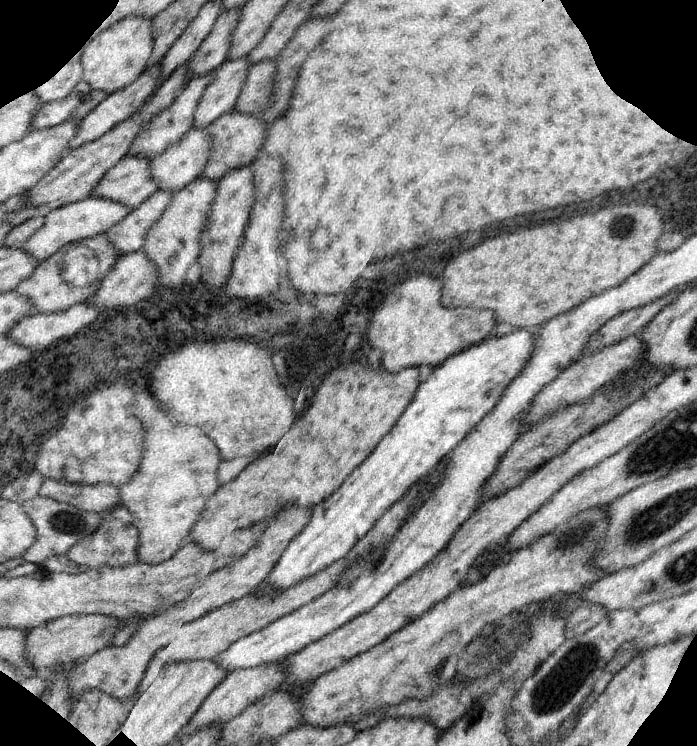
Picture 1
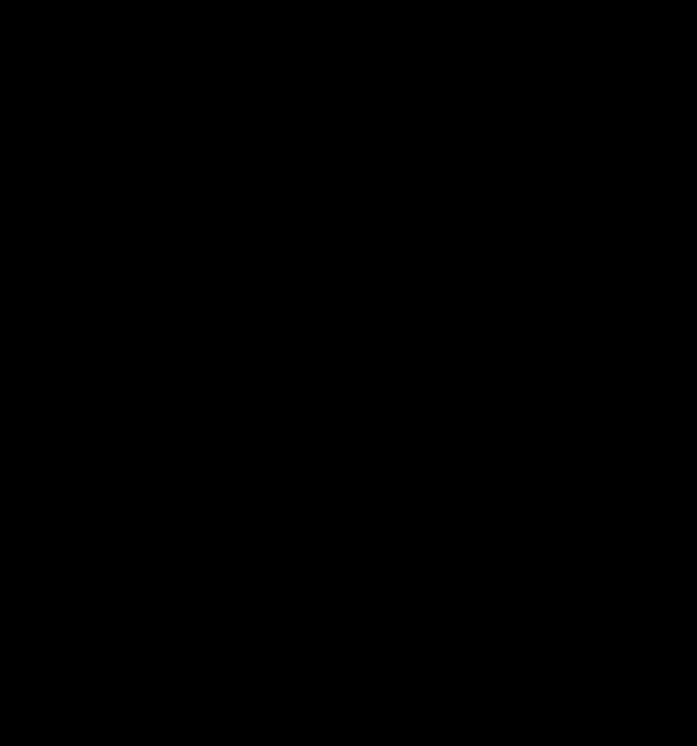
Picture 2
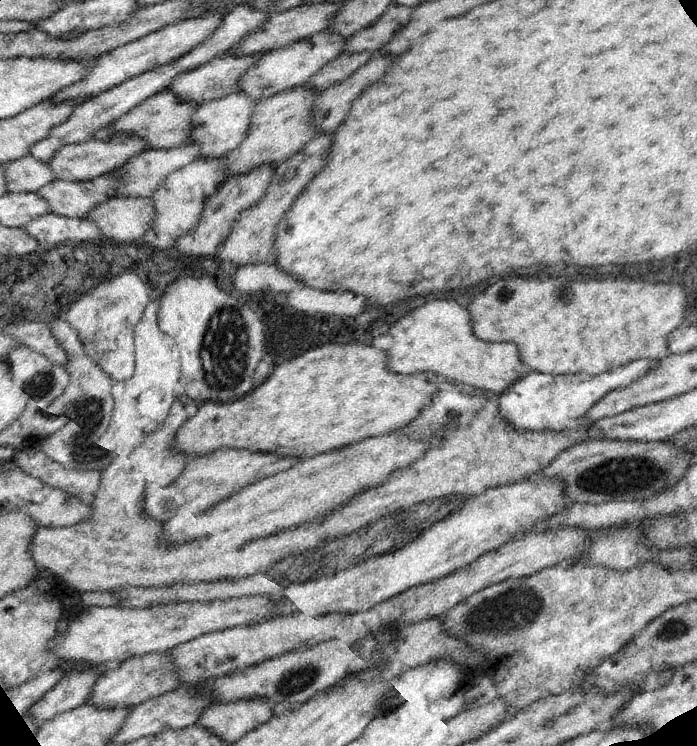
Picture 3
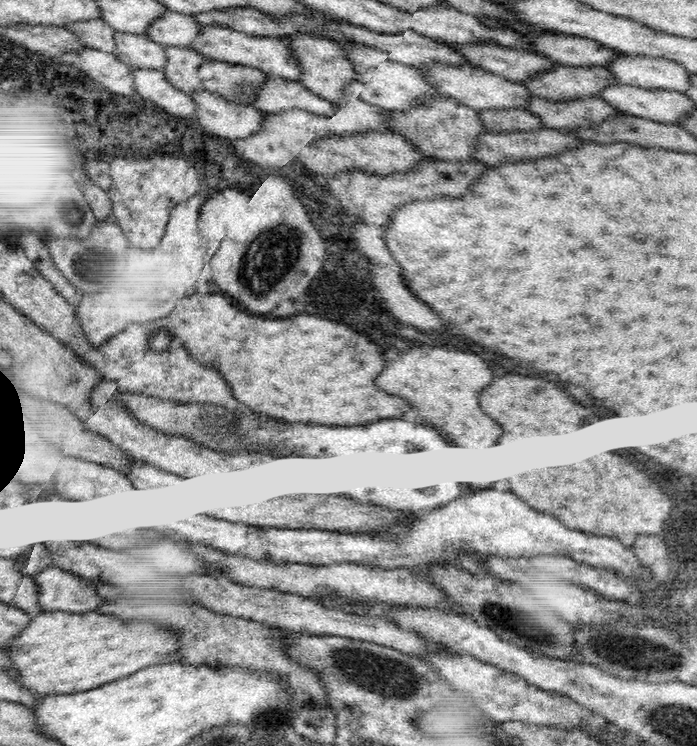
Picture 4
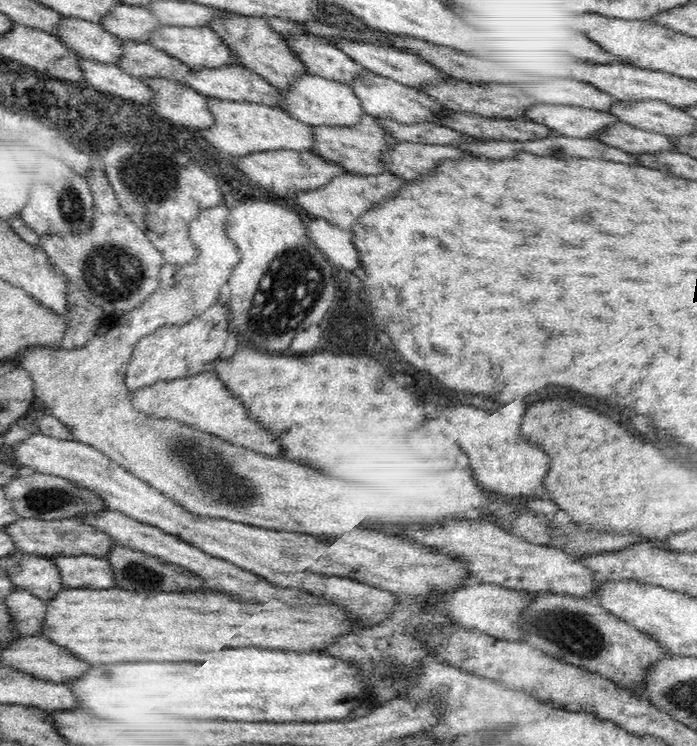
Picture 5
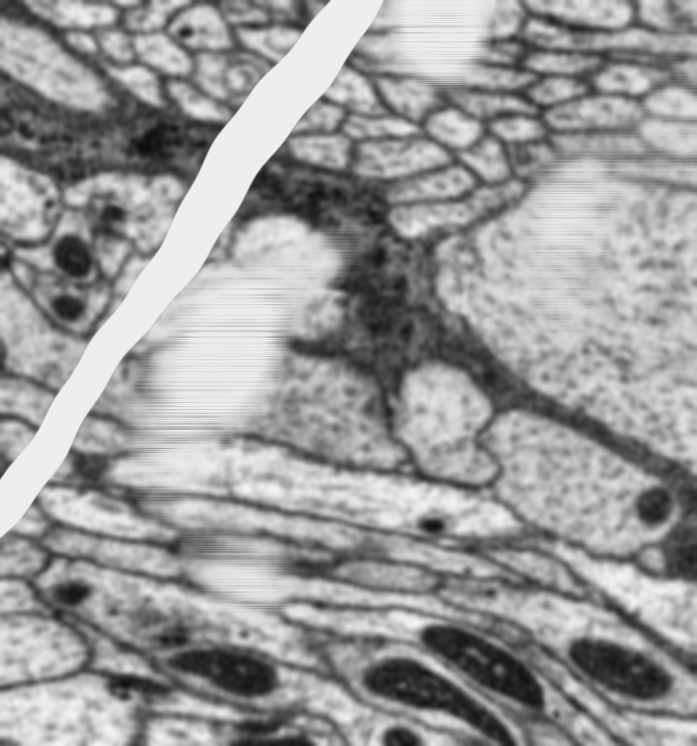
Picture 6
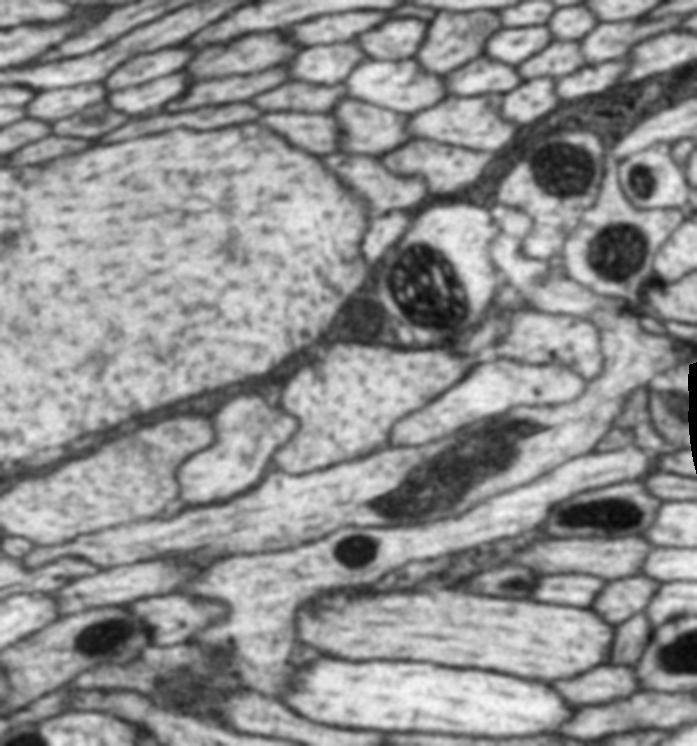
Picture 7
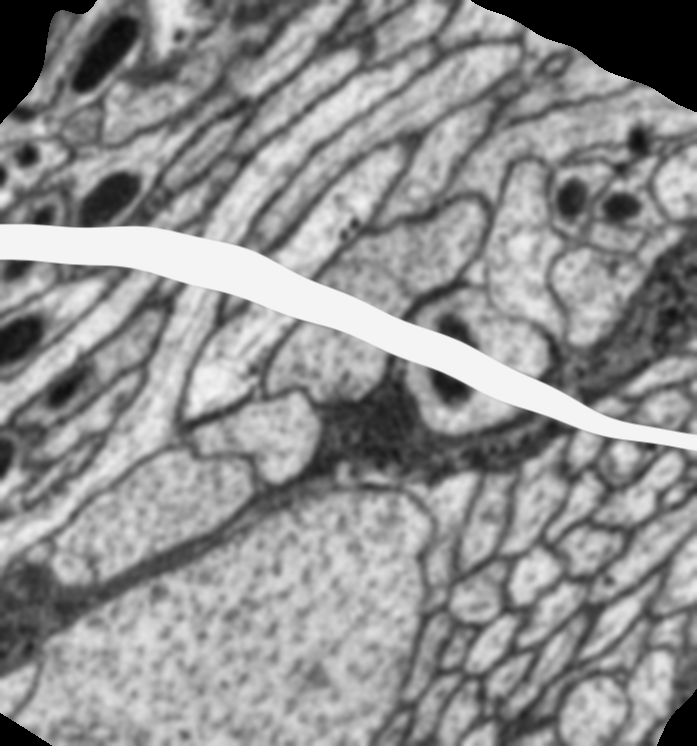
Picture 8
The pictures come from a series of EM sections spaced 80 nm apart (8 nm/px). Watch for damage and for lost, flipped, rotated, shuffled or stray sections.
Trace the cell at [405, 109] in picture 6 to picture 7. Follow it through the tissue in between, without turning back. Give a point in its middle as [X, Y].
[454, 39]

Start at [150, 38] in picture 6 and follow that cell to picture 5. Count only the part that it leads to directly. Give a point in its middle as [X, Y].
[87, 39]

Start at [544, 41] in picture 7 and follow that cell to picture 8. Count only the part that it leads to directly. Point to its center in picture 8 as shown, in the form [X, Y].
[627, 507]

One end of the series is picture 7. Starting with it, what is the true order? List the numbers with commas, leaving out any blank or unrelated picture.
7, 5, 3, 4, 8, 1, 6

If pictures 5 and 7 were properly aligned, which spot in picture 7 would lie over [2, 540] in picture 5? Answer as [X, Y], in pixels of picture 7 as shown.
[673, 557]

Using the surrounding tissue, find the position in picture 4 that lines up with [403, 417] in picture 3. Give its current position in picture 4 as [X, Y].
[355, 426]

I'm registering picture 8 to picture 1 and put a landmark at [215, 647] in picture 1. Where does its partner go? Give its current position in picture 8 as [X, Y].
[466, 50]

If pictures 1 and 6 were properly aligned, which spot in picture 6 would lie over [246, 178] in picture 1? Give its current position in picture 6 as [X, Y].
[461, 178]

